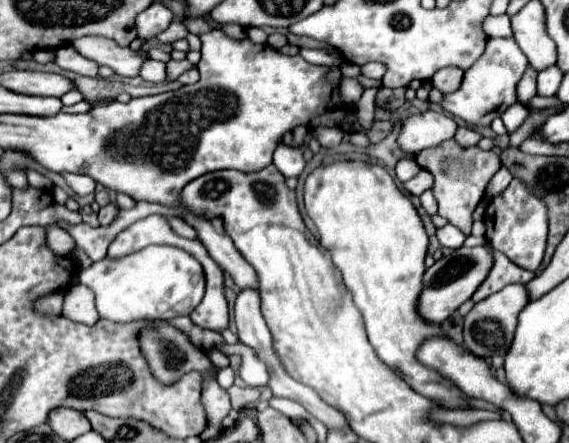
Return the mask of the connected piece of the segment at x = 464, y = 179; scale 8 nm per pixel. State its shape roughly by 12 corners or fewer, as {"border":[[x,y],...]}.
{"border":[[453,138],[417,152],[439,216],[465,236],[501,168],[491,150]]}

